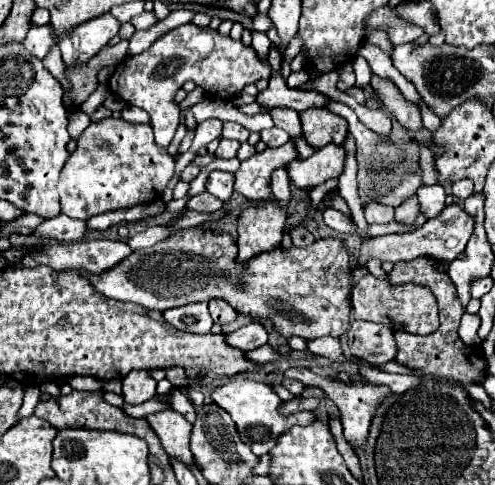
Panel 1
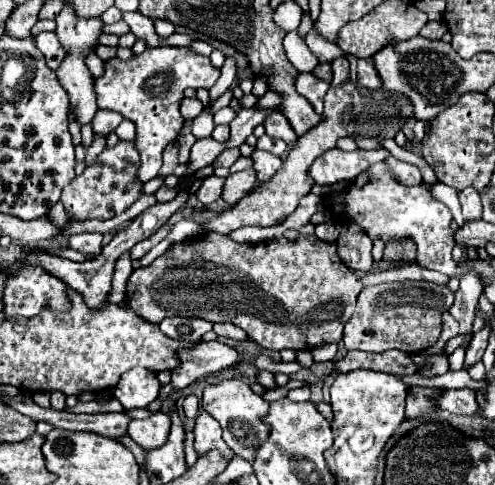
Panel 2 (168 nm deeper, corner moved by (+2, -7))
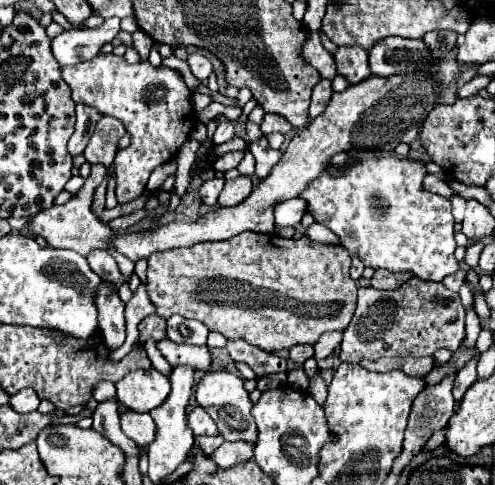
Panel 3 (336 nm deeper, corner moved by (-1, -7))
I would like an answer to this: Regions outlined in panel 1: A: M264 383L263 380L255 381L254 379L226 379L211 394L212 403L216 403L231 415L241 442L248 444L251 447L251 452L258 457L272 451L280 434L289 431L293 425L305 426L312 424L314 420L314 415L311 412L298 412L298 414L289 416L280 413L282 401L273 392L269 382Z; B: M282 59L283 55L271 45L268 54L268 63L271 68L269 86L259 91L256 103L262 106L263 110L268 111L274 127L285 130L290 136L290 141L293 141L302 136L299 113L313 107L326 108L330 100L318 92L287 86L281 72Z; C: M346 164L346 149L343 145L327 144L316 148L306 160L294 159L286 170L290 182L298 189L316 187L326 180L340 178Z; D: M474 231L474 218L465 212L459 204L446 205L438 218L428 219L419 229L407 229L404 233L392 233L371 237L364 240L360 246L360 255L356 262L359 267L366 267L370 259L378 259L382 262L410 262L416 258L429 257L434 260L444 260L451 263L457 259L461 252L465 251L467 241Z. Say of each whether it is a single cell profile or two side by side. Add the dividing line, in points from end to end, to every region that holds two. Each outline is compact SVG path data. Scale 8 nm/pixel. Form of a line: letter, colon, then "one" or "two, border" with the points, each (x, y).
A: one
B: two, border (268, 111), (274, 107), (288, 107), (298, 113)
C: one
D: one

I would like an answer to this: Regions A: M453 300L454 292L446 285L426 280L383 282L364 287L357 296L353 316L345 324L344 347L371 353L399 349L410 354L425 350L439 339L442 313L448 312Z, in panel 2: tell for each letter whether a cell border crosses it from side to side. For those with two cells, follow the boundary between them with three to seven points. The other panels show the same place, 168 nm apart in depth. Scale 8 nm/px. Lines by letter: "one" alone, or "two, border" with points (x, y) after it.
A: one

